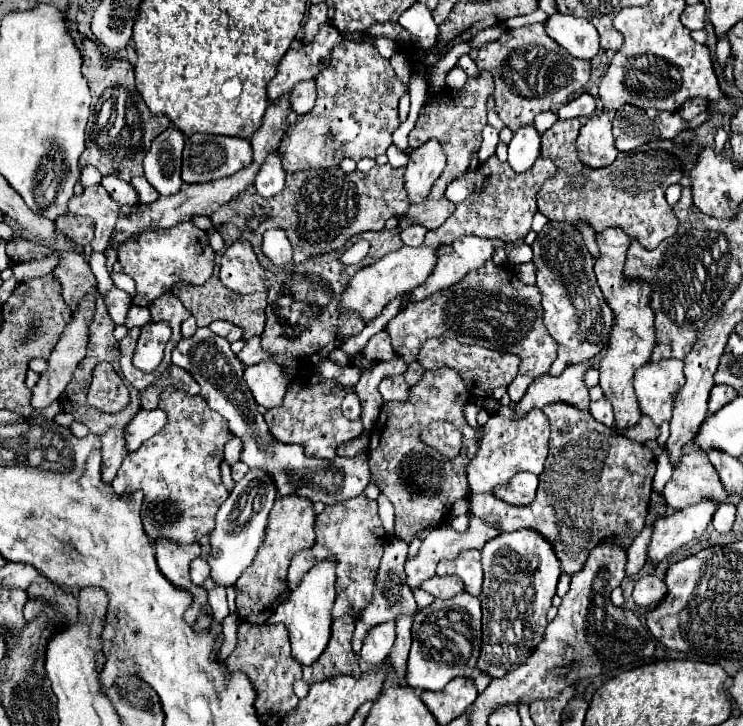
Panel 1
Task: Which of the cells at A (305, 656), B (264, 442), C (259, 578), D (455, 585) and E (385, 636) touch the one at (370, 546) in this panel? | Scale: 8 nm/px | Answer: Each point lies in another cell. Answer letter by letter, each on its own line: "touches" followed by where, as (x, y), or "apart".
A: touches (334, 584)
B: touches (345, 501)
C: touches (300, 550)
D: apart
E: apart

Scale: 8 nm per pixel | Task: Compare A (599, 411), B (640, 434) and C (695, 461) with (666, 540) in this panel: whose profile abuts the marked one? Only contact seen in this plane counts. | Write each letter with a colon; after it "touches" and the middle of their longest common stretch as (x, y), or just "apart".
A: apart
B: apart
C: touches (698, 502)

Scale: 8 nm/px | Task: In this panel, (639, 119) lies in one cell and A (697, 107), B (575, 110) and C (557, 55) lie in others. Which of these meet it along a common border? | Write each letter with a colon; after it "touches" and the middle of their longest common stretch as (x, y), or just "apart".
A: touches (690, 119)
B: apart
C: apart

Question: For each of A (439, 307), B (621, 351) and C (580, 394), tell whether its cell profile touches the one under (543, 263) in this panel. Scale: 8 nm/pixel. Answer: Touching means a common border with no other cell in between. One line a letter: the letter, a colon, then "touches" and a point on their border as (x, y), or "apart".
A: touches (546, 328)
B: touches (604, 299)
C: touches (575, 363)

